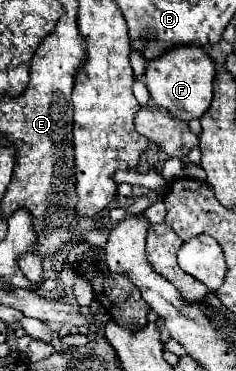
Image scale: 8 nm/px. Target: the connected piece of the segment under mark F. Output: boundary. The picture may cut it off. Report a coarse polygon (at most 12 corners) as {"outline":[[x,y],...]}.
{"outline":[[200,47],[148,61],[152,101],[182,121],[212,103],[216,67]]}

